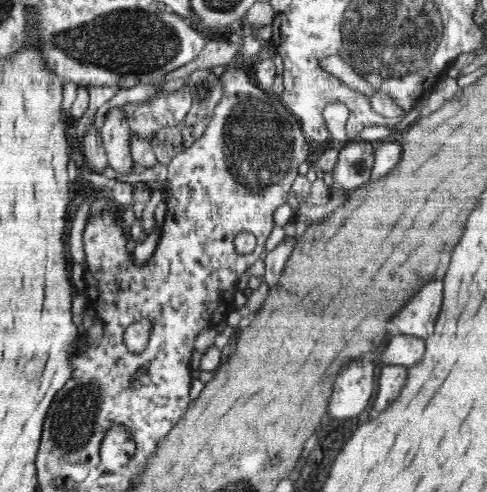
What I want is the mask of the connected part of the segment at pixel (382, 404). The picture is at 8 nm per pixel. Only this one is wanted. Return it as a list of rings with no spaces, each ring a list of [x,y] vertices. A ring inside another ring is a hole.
[[[385,365],[380,371],[380,381],[378,381],[378,393],[374,399],[374,410],[384,411],[388,405],[400,395],[402,387],[406,385],[406,375],[408,369],[402,365]]]

